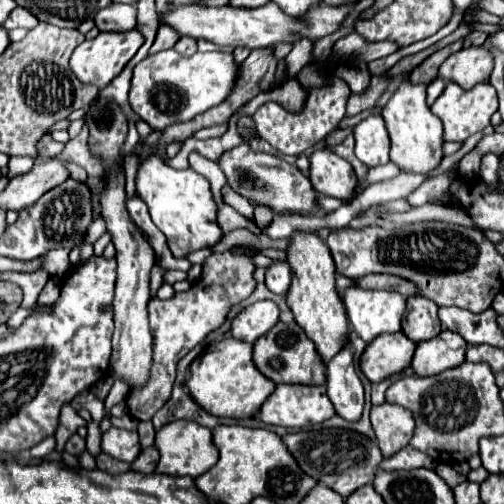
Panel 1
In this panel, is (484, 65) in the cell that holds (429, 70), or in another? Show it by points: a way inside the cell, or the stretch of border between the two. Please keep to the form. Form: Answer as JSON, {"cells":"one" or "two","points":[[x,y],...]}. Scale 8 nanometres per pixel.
{"cells":"two","points":[[439,77],[439,68],[441,67],[441,64],[443,64],[443,62],[447,60],[449,56],[456,54],[459,50],[462,50],[464,48]]}

